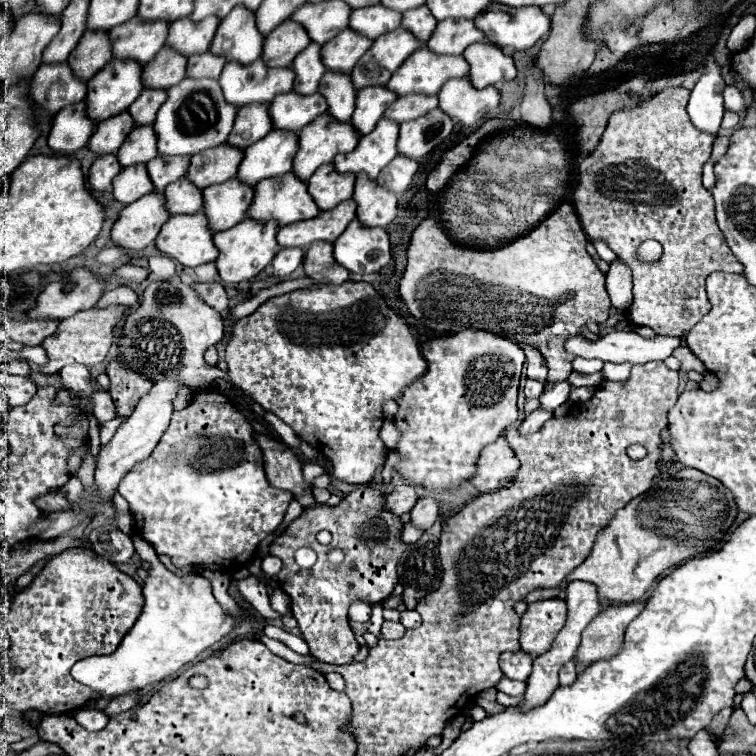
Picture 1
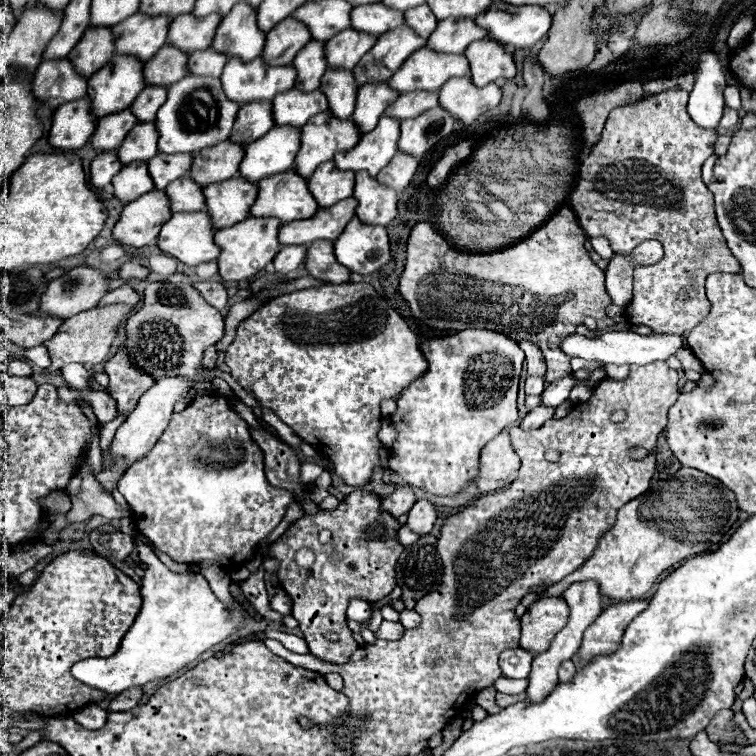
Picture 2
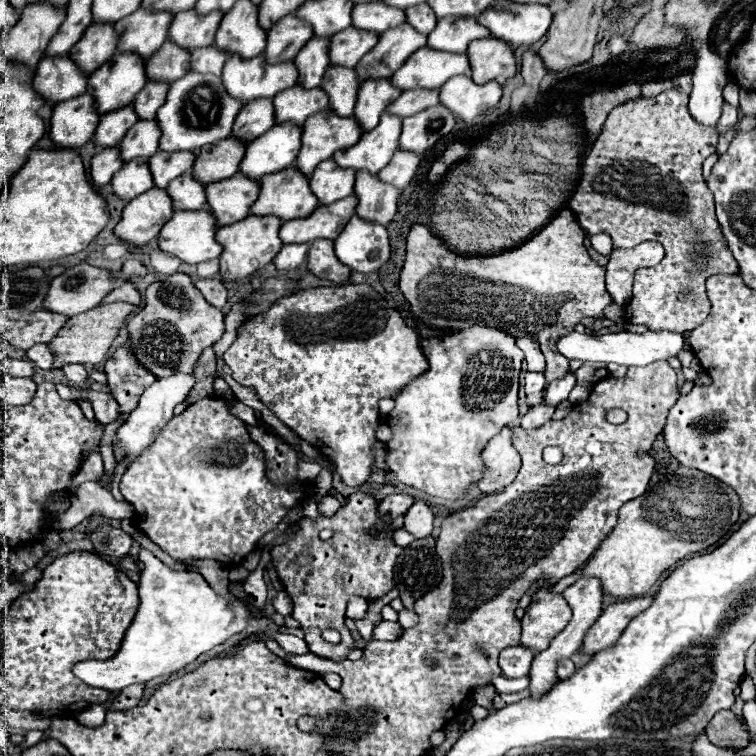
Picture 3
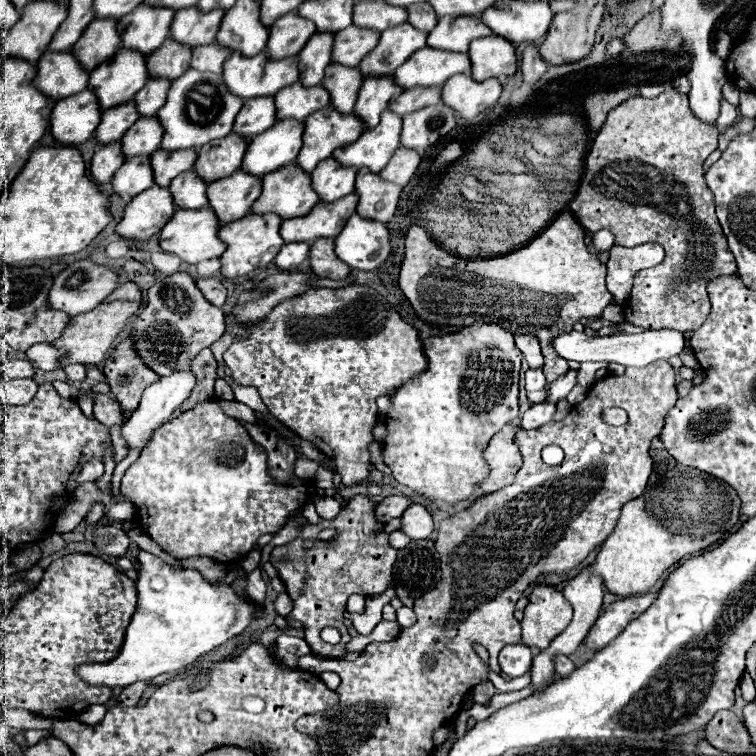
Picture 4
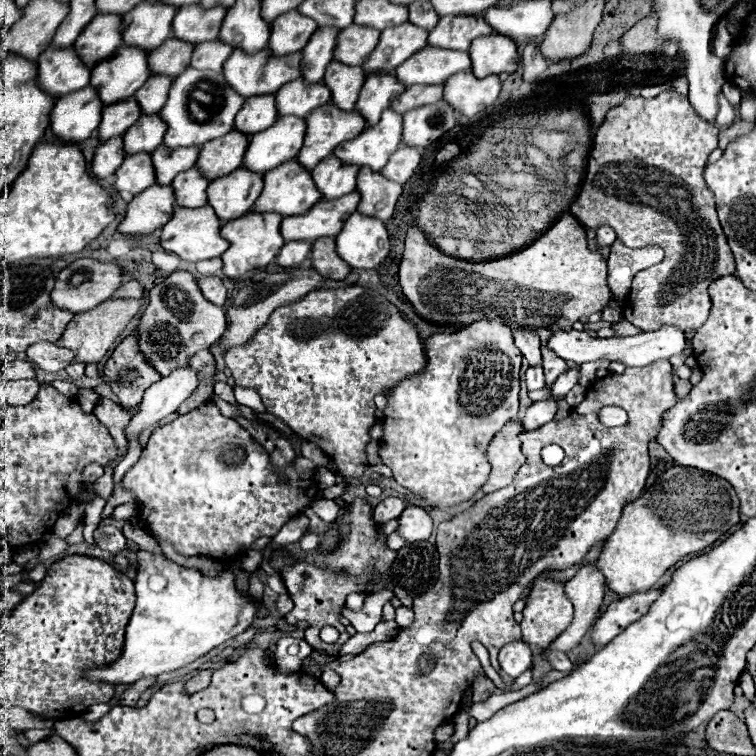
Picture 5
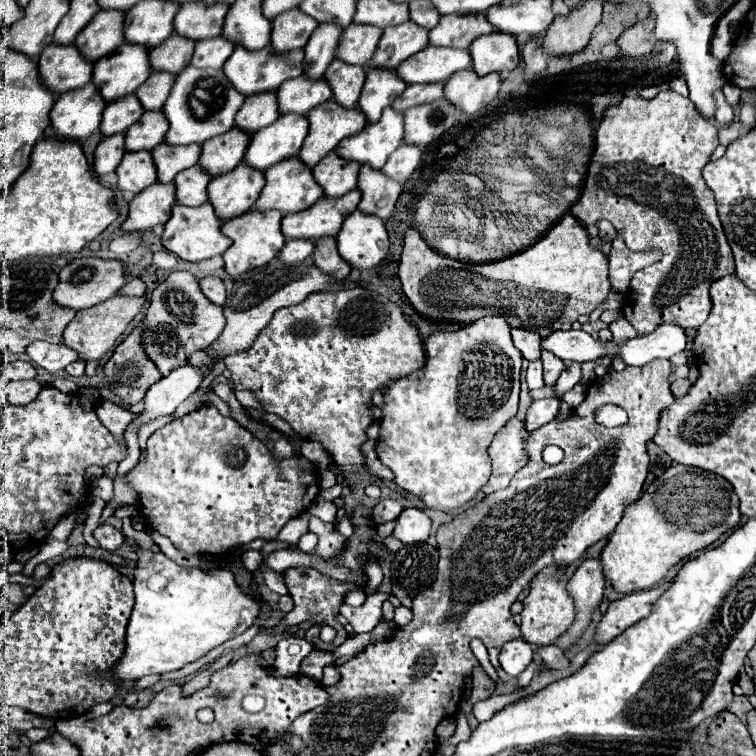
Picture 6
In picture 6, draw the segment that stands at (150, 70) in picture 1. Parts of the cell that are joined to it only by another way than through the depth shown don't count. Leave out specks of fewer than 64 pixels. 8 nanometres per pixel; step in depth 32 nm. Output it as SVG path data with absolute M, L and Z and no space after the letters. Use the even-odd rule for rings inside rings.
M172 36L164 46L156 46L156 50L150 50L150 66L156 72L170 72L180 74L192 58L194 42L188 42L188 38Z

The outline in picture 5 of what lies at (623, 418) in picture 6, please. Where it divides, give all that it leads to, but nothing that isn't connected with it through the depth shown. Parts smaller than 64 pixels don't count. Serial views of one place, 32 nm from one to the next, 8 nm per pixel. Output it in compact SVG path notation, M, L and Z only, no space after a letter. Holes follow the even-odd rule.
M606 406L599 412L599 420L608 427L621 426L627 423L626 411L617 406Z

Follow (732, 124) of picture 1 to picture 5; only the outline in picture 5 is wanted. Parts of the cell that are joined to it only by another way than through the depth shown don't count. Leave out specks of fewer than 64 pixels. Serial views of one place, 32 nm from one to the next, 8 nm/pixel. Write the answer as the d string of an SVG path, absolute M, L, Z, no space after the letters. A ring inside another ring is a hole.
M720 94L720 100L718 102L720 102L720 110L718 110L718 116L716 116L716 124L722 130L722 128L732 126L734 118L736 118L736 110L734 110L732 104L728 104L728 100L722 94Z

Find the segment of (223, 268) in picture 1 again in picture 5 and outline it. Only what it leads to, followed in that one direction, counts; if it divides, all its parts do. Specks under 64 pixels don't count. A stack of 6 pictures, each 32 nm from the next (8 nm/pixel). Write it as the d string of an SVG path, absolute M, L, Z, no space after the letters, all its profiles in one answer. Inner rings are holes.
M248 212L244 218L238 218L236 222L228 222L220 228L220 236L230 242L230 248L222 254L222 272L228 278L238 278L254 268L262 268L270 264L280 248L284 246L284 238L280 238L280 214L256 214Z

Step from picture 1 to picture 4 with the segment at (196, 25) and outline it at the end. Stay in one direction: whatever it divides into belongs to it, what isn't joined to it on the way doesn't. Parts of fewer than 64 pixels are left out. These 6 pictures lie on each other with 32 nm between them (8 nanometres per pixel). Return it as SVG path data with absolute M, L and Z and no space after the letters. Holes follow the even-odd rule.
M196 8L180 10L180 14L174 14L170 26L170 38L190 48L212 44L220 28L222 16L224 10L210 10L208 14L200 14Z

